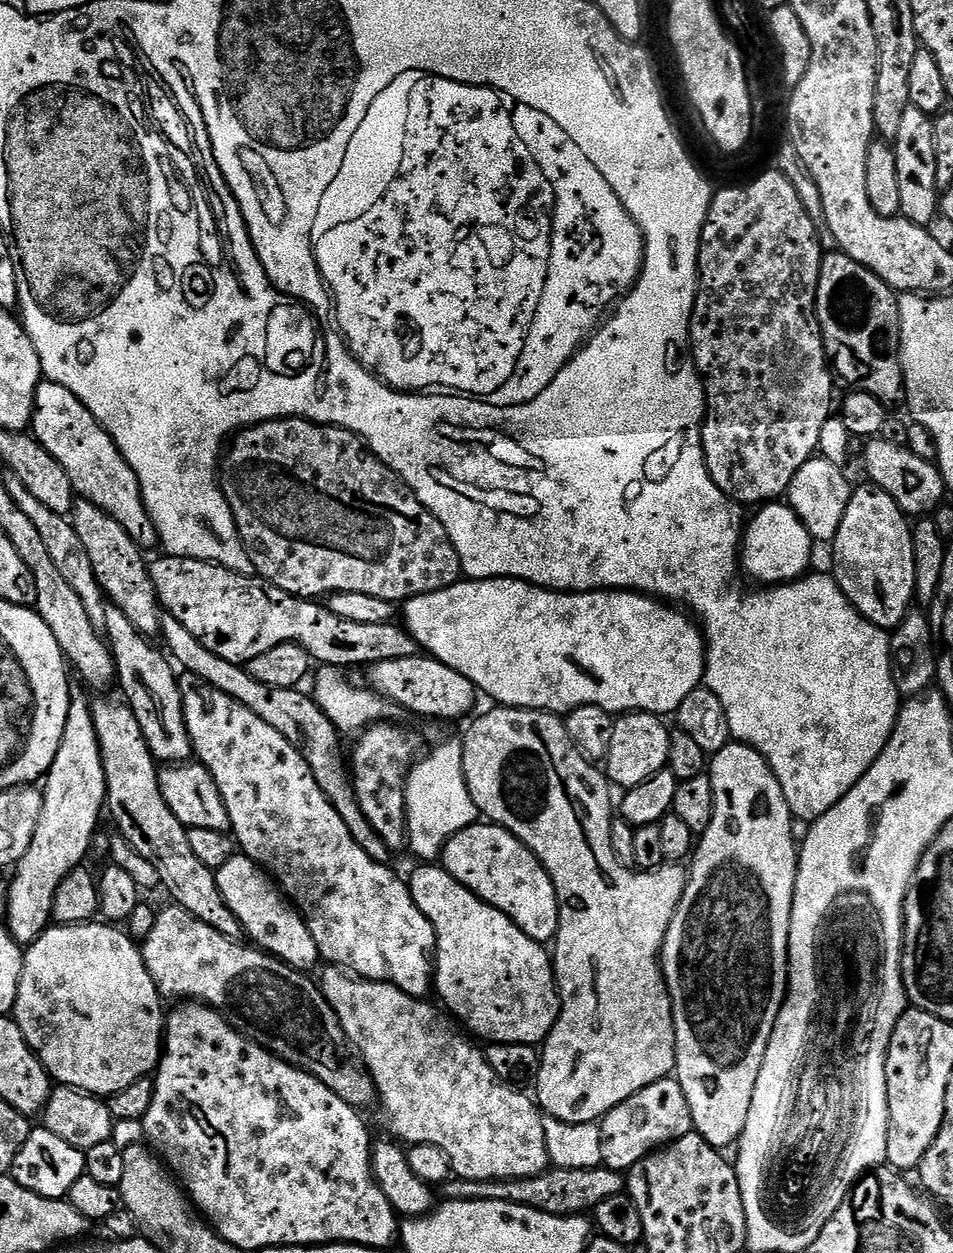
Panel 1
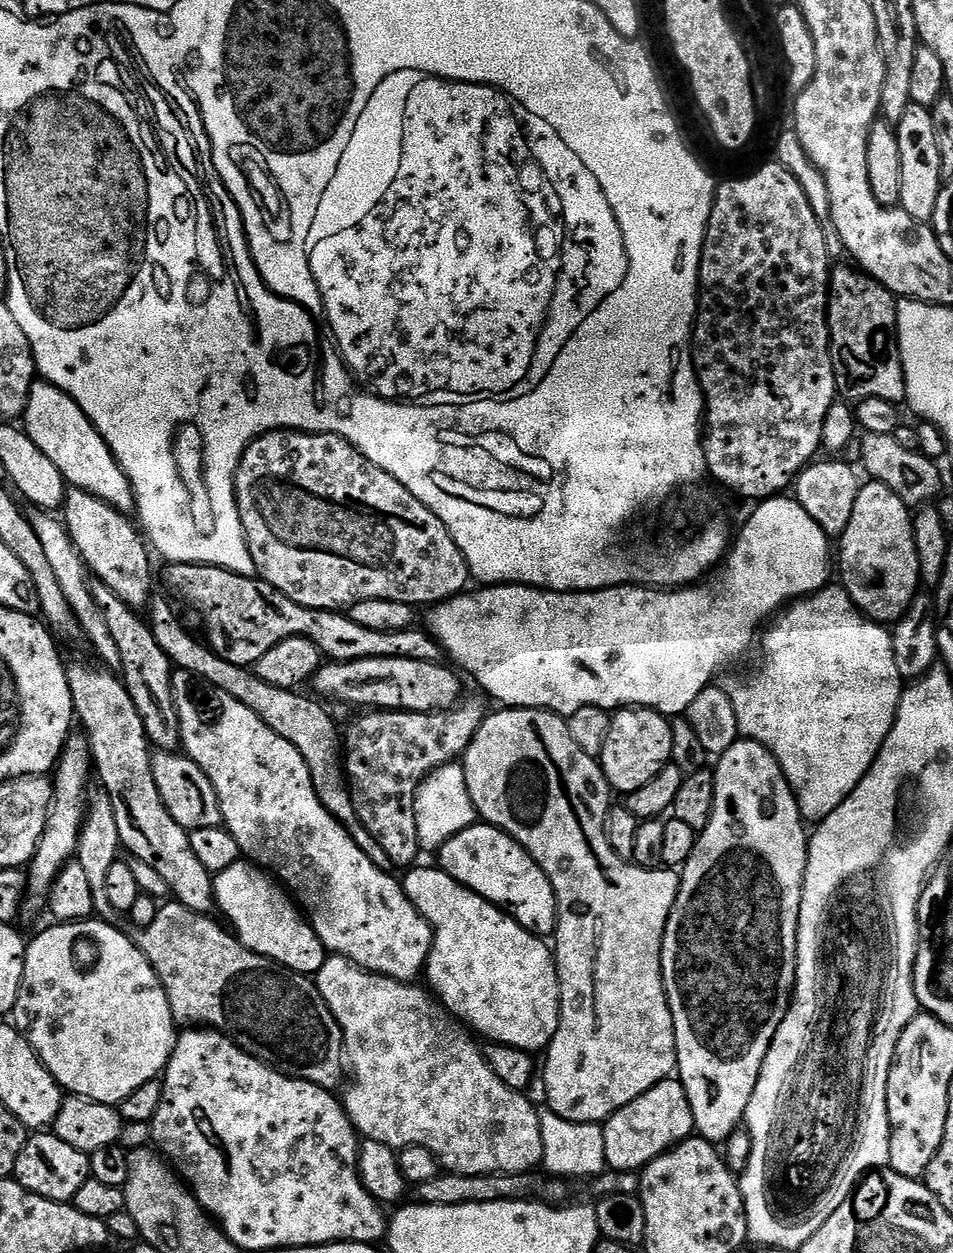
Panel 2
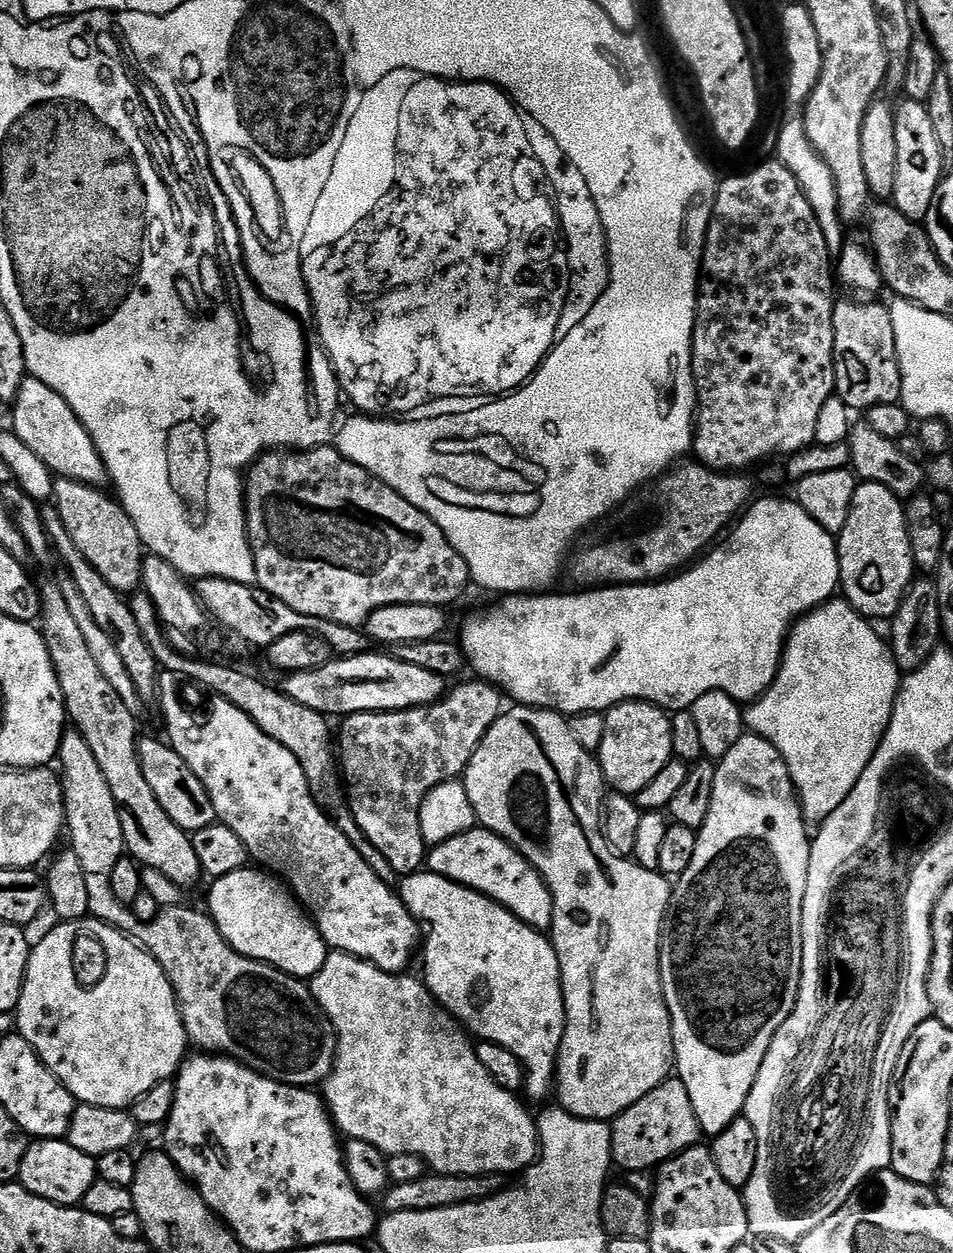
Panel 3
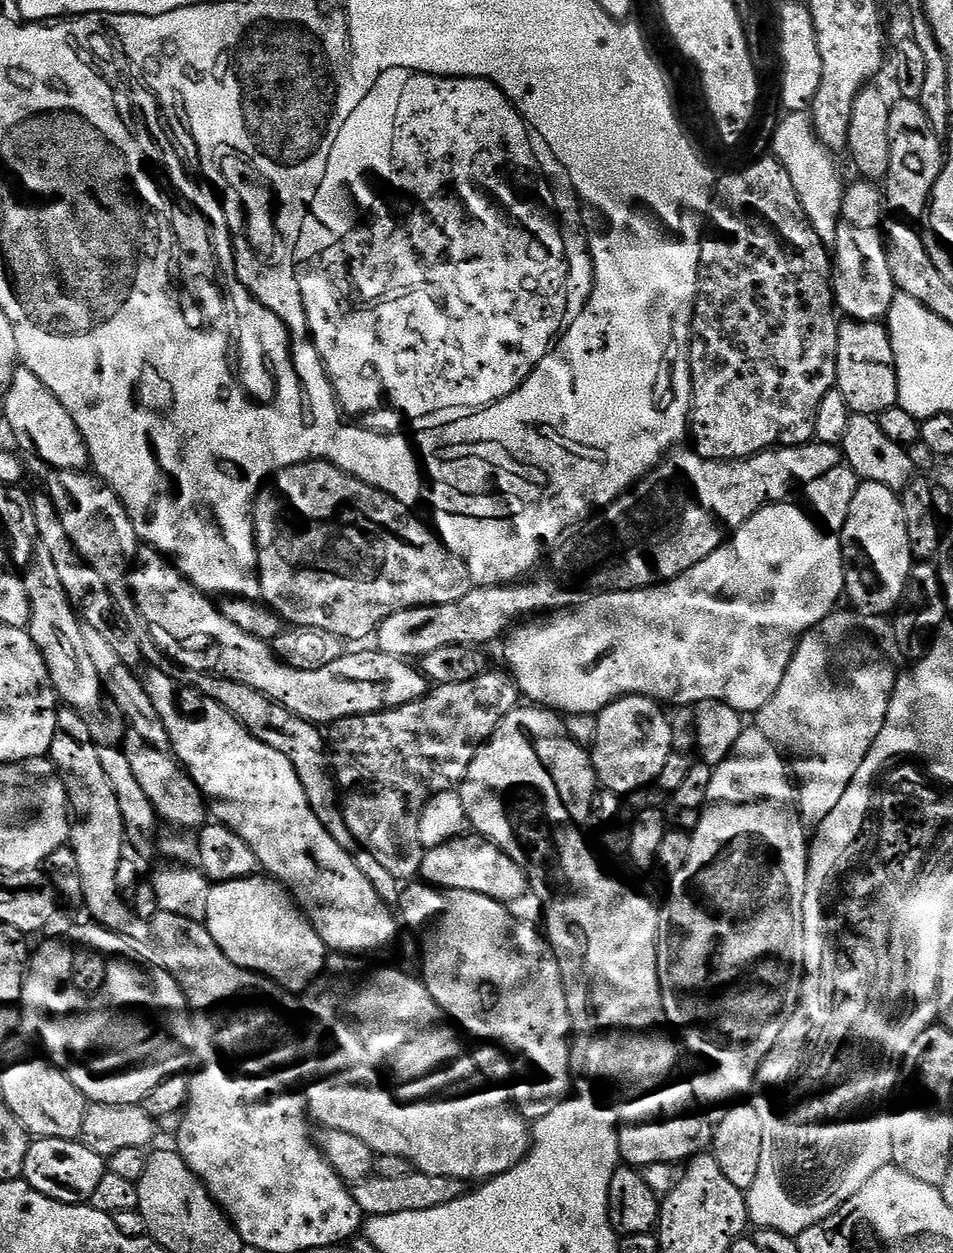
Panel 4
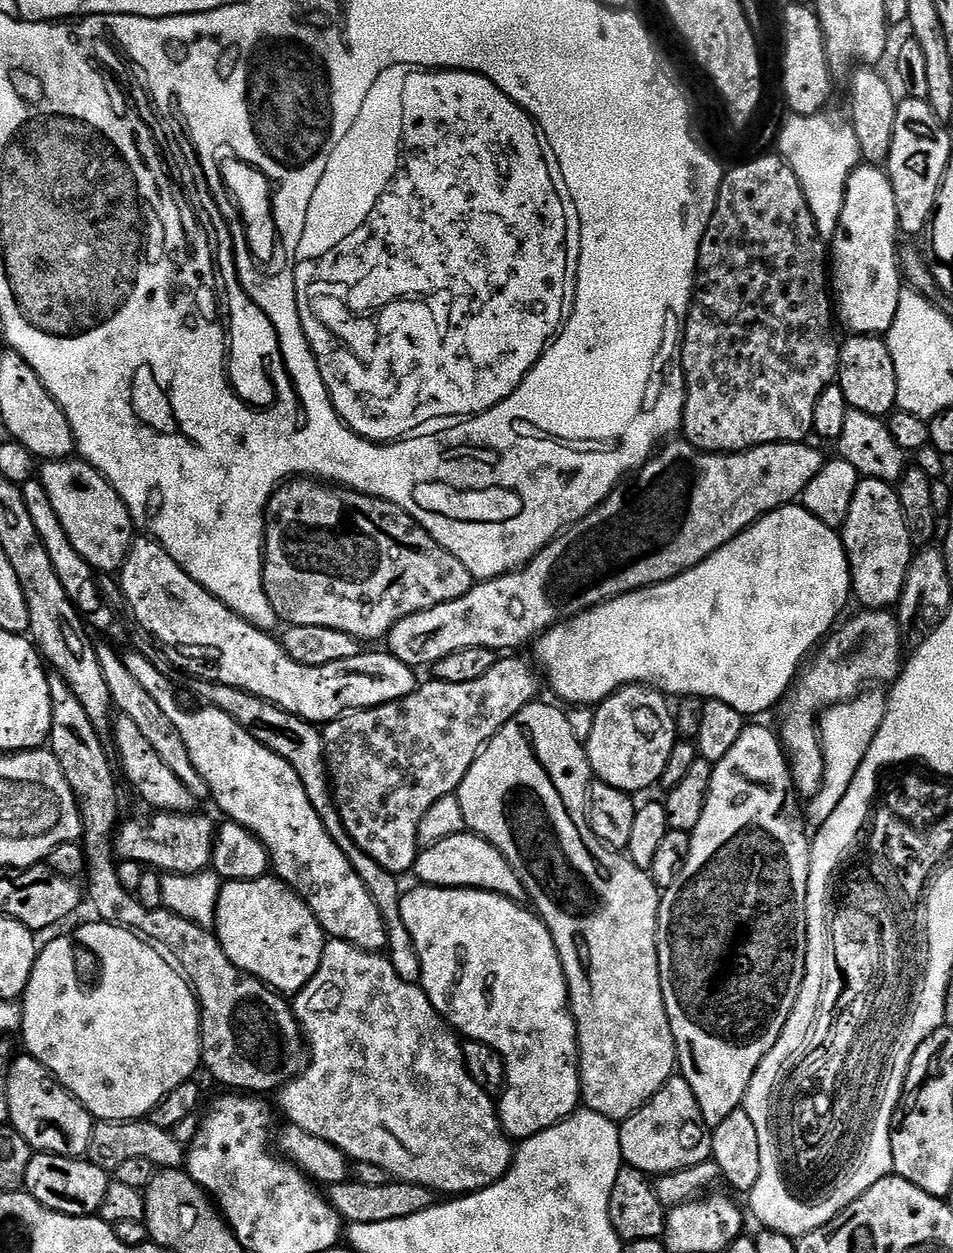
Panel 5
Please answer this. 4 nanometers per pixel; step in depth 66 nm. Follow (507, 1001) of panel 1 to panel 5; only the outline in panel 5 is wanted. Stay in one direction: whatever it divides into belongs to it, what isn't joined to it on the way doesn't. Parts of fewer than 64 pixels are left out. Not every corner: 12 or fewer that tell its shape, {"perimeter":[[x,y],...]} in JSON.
{"perimeter":[[415,886],[419,987],[504,1059],[513,1141],[581,1107],[580,1043],[547,924]]}

